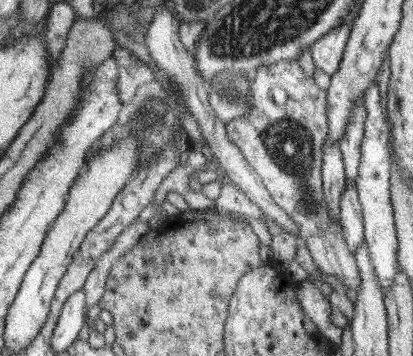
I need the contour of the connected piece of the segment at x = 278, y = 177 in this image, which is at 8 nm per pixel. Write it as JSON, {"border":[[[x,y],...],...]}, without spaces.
{"border":[[[299,60],[277,62],[258,68],[251,76],[249,88],[253,109],[250,114],[233,118],[226,123],[228,137],[242,150],[242,155],[255,173],[261,177],[274,202],[300,226],[300,236],[304,240],[305,247],[310,251],[315,266],[323,273],[336,276],[342,284],[346,285],[349,290],[346,295],[352,304],[356,304],[360,281],[362,281],[360,270],[346,245],[343,227],[334,223],[334,217],[330,217],[326,194],[322,188],[323,144],[329,132],[327,90],[316,84],[313,75],[304,74]]]}

